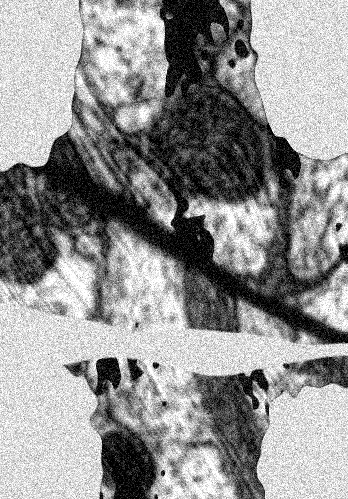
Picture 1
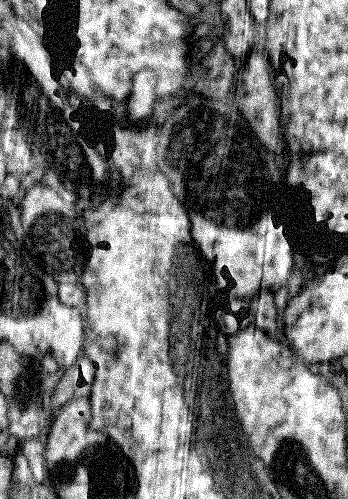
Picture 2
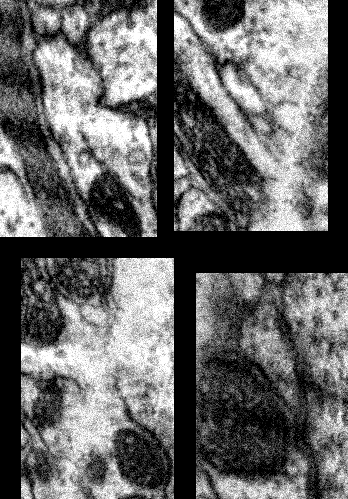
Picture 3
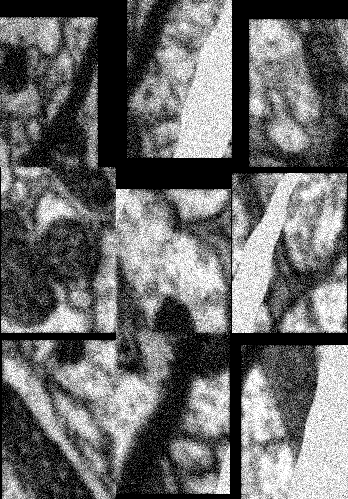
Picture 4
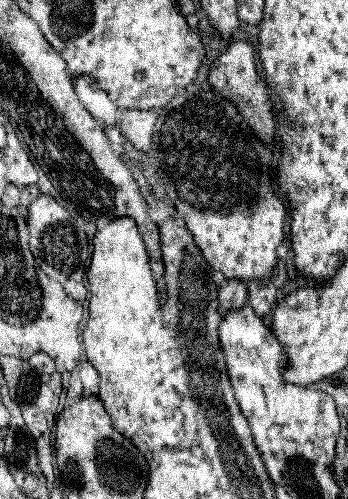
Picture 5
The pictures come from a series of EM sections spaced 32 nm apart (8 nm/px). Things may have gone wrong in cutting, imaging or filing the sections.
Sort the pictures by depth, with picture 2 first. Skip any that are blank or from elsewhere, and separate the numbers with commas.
2, 4, 1, 3, 5

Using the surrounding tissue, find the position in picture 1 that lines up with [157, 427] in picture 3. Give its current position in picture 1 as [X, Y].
[143, 427]

